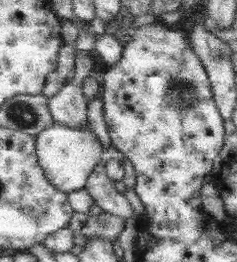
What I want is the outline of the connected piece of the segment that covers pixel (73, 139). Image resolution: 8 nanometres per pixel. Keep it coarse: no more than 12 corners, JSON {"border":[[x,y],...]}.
{"border":[[89,127],[37,134],[39,163],[67,193],[82,190],[106,153]]}

